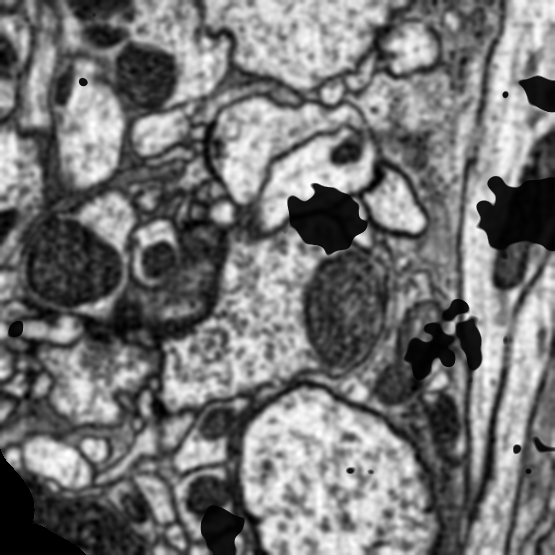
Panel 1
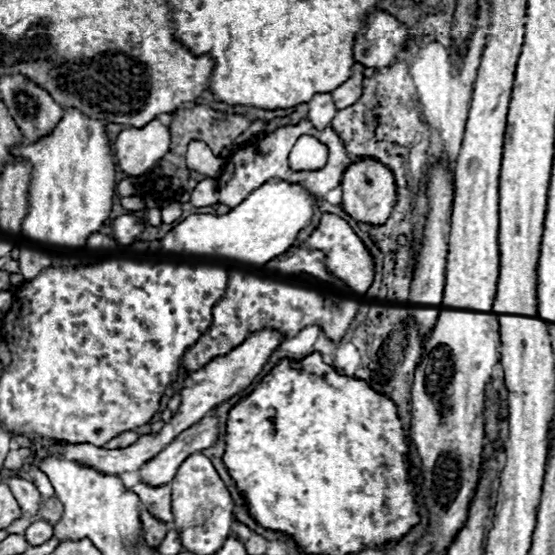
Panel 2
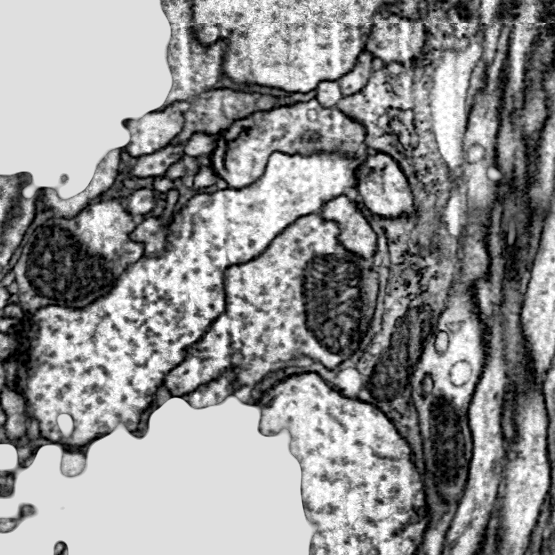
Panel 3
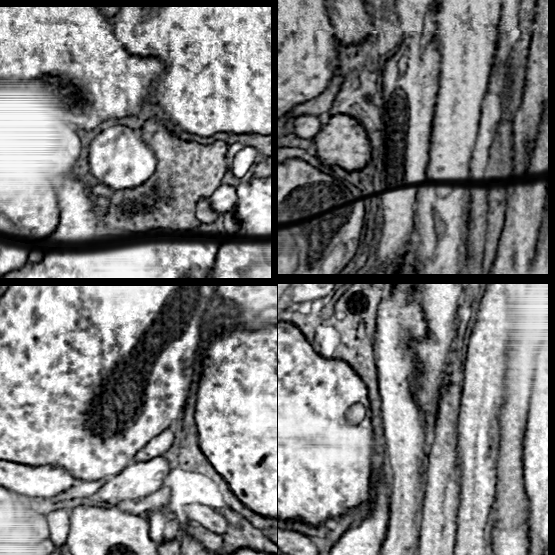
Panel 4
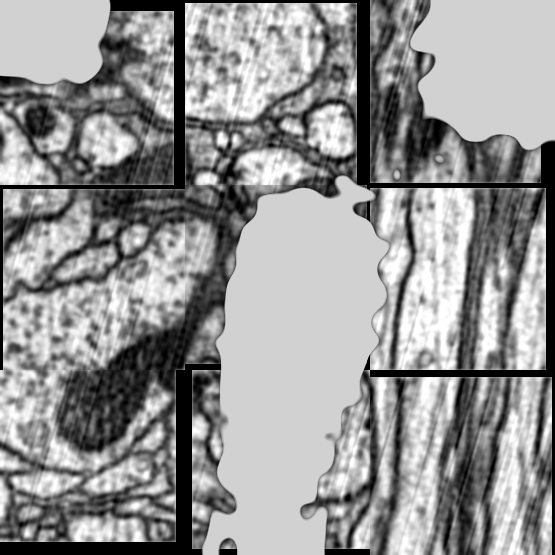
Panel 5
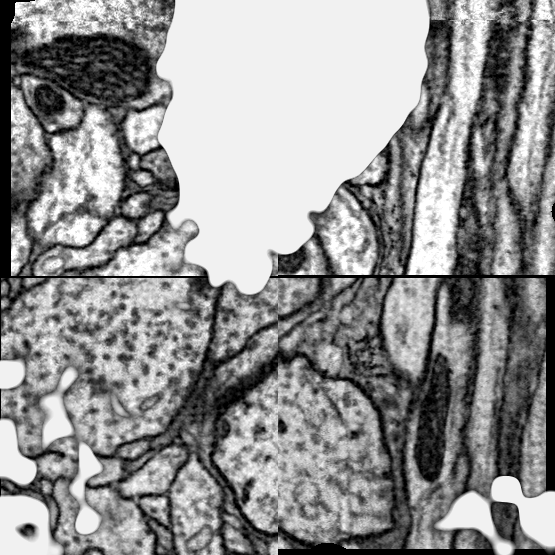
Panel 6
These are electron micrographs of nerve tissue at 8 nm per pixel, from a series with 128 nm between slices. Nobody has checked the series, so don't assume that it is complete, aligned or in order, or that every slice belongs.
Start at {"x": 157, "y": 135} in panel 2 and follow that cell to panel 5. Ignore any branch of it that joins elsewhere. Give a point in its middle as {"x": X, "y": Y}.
{"x": 104, "y": 143}

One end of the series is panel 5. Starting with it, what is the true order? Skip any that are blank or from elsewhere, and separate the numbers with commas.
5, 4, 6, 2, 3, 1

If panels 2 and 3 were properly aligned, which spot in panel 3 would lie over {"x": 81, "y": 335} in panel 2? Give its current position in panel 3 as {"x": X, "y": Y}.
{"x": 77, "y": 355}

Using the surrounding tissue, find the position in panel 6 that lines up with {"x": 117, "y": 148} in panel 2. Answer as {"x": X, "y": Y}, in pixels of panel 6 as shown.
{"x": 132, "y": 130}

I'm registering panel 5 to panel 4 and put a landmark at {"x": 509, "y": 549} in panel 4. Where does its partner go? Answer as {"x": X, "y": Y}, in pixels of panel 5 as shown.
{"x": 513, "y": 553}

